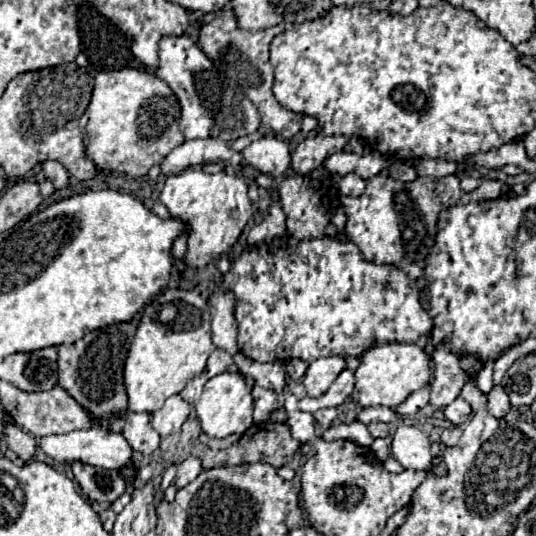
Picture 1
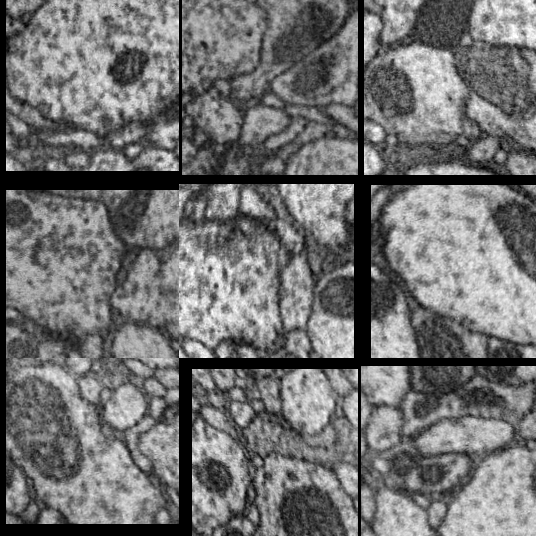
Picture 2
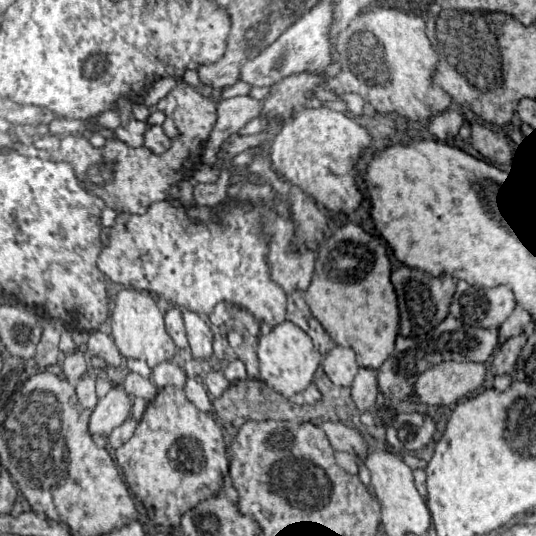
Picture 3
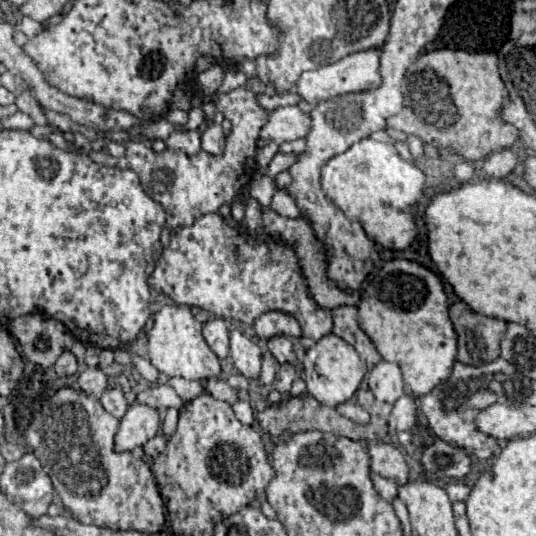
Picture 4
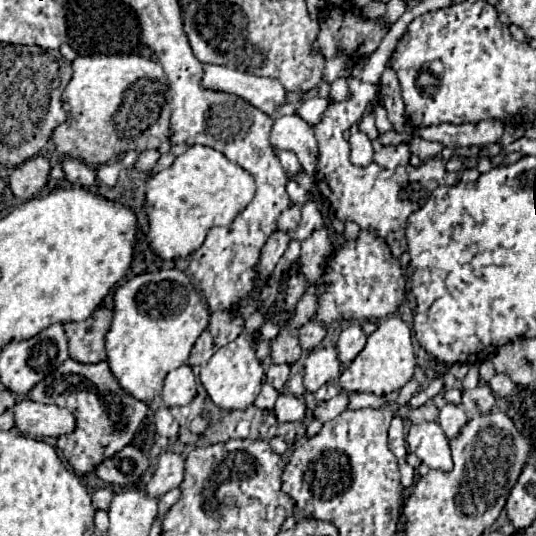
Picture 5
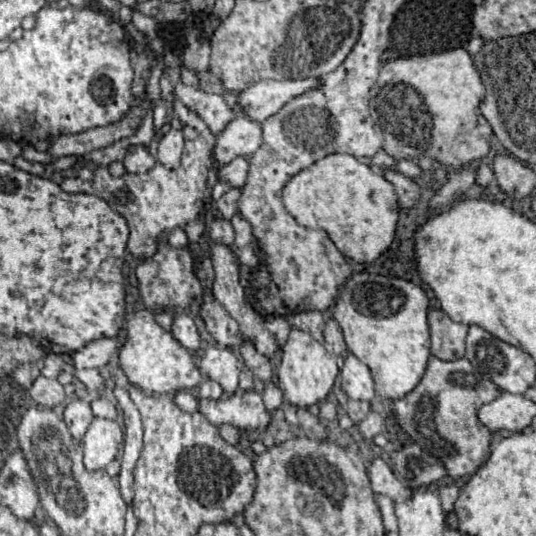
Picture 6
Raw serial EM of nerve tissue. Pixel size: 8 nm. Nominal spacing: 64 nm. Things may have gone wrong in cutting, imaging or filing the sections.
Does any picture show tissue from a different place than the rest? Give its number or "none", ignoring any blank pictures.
none

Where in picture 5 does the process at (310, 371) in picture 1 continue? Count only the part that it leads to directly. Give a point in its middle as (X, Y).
(322, 366)

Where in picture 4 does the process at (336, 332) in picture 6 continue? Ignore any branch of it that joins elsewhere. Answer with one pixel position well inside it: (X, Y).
(363, 344)

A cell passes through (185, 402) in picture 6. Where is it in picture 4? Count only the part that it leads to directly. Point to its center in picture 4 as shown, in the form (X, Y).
(187, 390)

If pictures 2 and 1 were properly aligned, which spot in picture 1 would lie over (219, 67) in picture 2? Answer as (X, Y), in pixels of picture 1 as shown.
(318, 97)

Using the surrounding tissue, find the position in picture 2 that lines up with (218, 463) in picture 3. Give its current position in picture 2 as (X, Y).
(247, 487)

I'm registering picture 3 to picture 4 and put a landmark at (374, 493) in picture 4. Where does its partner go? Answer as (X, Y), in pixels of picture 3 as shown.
(344, 473)

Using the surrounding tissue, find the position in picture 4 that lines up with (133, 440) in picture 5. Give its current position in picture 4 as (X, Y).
(430, 435)

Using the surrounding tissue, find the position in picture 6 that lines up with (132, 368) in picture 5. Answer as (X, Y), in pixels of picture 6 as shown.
(403, 365)

